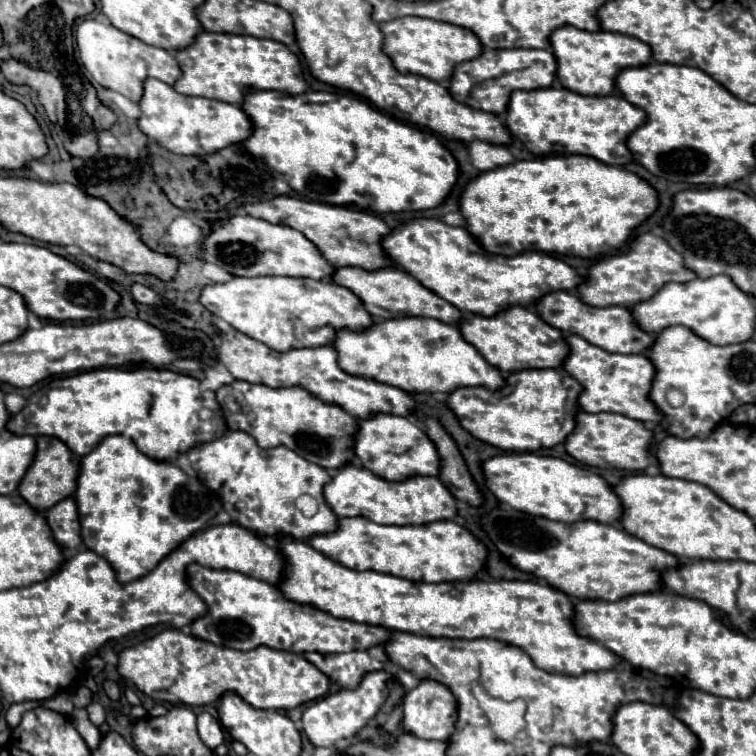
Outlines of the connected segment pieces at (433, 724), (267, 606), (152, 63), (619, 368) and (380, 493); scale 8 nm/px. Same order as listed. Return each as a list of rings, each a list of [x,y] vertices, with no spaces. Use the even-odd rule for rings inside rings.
[[[430,679],[420,681],[420,685],[416,689],[408,691],[404,695],[402,709],[404,709],[404,715],[402,715],[402,721],[400,721],[400,729],[404,733],[410,733],[410,735],[420,737],[420,739],[444,741],[454,731],[454,723],[456,723],[456,699],[450,693],[450,689],[444,687],[438,681],[430,681]]]
[[[190,565],[188,581],[208,605],[208,613],[192,623],[192,635],[218,647],[250,651],[264,645],[290,653],[344,653],[366,651],[370,647],[384,645],[392,637],[392,629],[356,623],[350,619],[338,619],[312,605],[294,603],[286,599],[276,585],[248,577],[244,573],[216,571],[204,569],[200,565]],[[208,585],[212,585],[212,589]]]
[[[84,19],[78,25],[76,43],[78,43],[78,51],[80,51],[80,59],[82,59],[84,69],[102,87],[118,91],[124,97],[132,99],[134,103],[140,101],[140,97],[144,93],[144,81],[148,77],[160,79],[168,85],[174,85],[182,77],[178,61],[170,51],[160,49],[160,47],[152,47],[152,45],[148,45],[132,35],[126,35],[120,29],[106,25],[104,21],[98,21],[98,19]]]
[[[570,335],[568,339],[570,355],[564,361],[564,369],[576,377],[584,393],[580,395],[580,407],[586,413],[602,413],[602,411],[612,411],[620,413],[638,421],[652,421],[652,423],[662,423],[662,413],[658,407],[650,401],[650,389],[654,381],[654,365],[646,355],[622,355],[622,353],[608,353],[580,335]]]
[[[348,463],[324,487],[328,505],[338,517],[366,517],[380,525],[424,525],[456,517],[456,499],[438,477],[410,477],[400,483],[380,479],[372,471]]]

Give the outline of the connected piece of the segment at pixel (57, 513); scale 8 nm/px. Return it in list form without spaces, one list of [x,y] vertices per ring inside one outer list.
[[[68,497],[56,503],[46,511],[46,519],[50,523],[50,529],[64,549],[76,549],[80,547],[80,519],[78,519],[78,507],[76,499]]]

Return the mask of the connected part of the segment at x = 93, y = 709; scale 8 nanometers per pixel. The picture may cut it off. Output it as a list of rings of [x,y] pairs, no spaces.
[[[92,701],[92,703],[86,707],[86,711],[88,711],[90,721],[92,721],[94,725],[100,727],[100,725],[106,721],[106,711],[104,711],[104,707],[102,707],[98,701]]]

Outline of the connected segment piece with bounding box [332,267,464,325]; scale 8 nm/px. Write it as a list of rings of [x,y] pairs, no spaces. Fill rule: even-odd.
[[[340,267],[332,275],[332,281],[354,291],[364,301],[364,307],[370,311],[376,323],[388,321],[388,319],[400,319],[400,317],[430,317],[448,325],[460,325],[464,319],[460,309],[456,309],[442,297],[438,297],[434,291],[426,289],[418,279],[414,279],[410,273],[402,271],[400,267],[378,269],[378,271],[364,271],[358,267]]]

